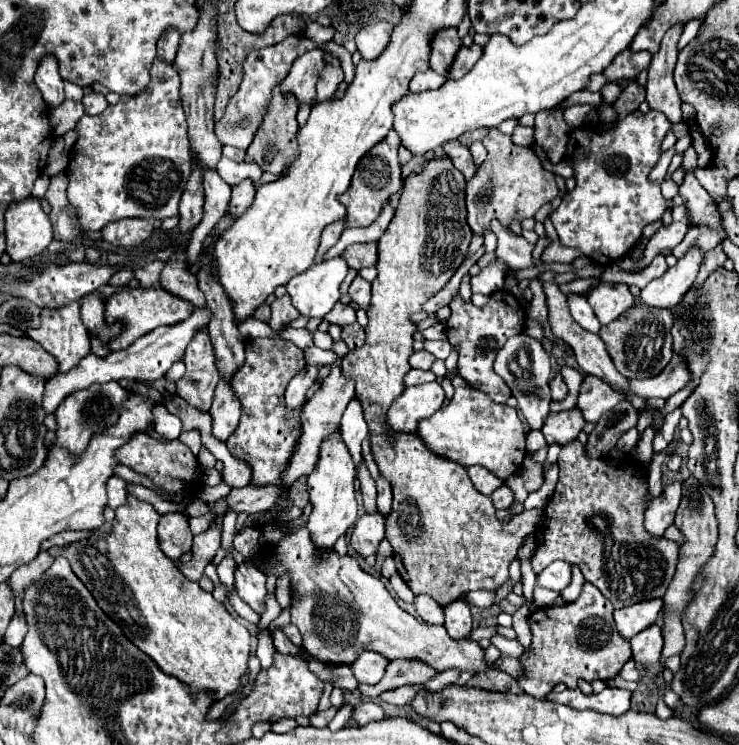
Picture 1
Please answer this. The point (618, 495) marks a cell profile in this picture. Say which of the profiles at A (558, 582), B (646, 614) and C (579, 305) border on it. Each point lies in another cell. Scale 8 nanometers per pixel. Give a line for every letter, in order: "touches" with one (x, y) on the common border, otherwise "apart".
A: touches (552, 562)
B: touches (638, 602)
C: apart

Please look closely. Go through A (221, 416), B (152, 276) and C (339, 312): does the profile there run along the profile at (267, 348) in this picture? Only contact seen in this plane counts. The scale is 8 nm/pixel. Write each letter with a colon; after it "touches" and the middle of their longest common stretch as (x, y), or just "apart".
A: touches (240, 410)
B: apart
C: apart

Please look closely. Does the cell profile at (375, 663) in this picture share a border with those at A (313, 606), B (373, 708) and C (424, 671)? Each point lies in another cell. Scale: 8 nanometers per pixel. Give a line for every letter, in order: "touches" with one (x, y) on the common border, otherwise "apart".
A: touches (369, 651)
B: apart
C: touches (379, 679)

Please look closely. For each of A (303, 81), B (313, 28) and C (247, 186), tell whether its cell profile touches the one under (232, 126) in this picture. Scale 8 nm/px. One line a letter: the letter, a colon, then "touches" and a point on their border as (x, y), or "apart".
A: touches (293, 62)
B: touches (310, 38)
C: apart

